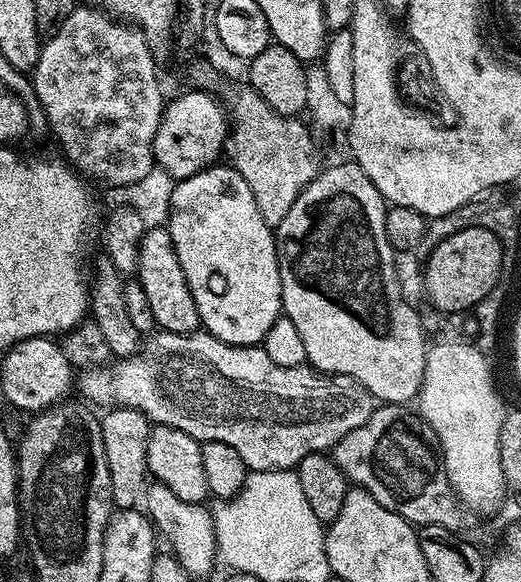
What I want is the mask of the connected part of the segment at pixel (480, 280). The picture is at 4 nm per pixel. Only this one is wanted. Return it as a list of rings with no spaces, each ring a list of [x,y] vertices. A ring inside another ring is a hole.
[[[468,227],[466,230],[457,231],[444,239],[439,246],[431,251],[424,261],[424,280],[426,283],[426,297],[429,304],[446,315],[465,313],[480,299],[484,299],[489,293],[495,292],[499,287],[498,276],[503,276],[502,270],[502,245],[500,239],[484,227]]]

